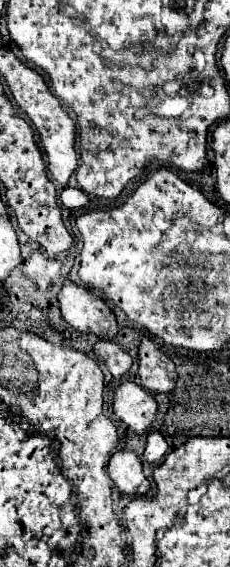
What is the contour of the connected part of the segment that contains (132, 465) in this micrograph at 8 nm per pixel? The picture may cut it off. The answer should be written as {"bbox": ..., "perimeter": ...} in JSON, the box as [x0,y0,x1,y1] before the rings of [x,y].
{"bbox":[108,450,150,496],"perimeter":[[[116,450],[110,456],[108,474],[122,494],[142,496],[150,490],[150,482],[142,472],[142,460],[130,450]]]}

